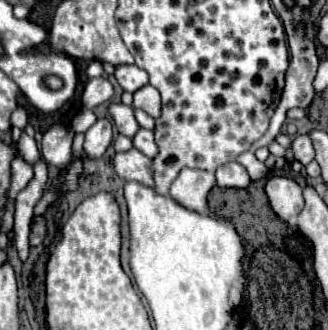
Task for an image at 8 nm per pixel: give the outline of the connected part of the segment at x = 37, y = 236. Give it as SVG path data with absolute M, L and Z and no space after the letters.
M34 218L32 226L30 226L30 244L32 246L42 244L44 236L46 236L46 222L44 222L44 218Z

